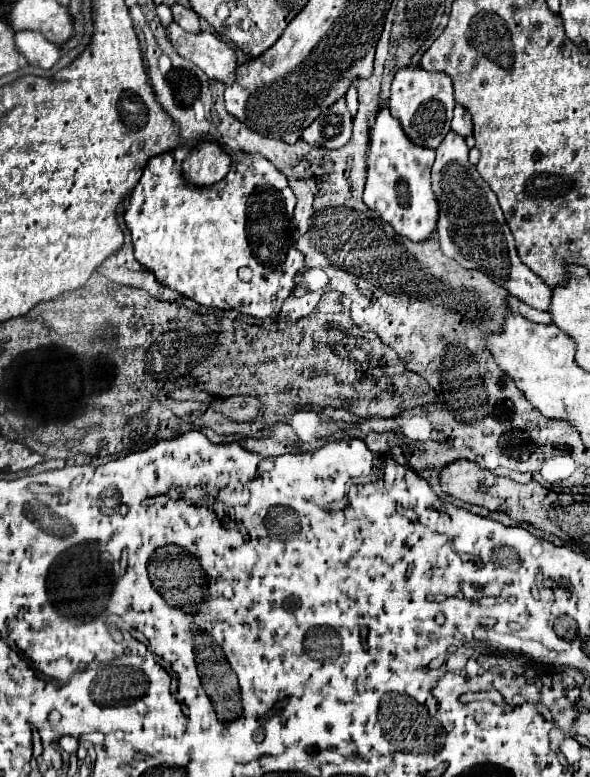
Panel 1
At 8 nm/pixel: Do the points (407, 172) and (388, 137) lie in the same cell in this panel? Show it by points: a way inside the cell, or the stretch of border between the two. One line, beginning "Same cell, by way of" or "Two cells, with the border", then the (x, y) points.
Same cell, by way of (396, 155)

